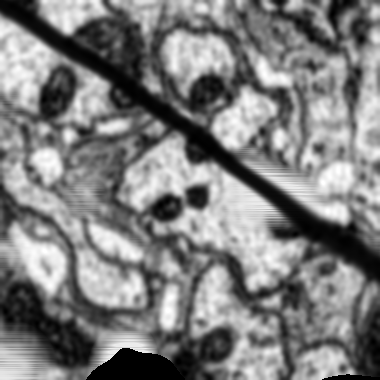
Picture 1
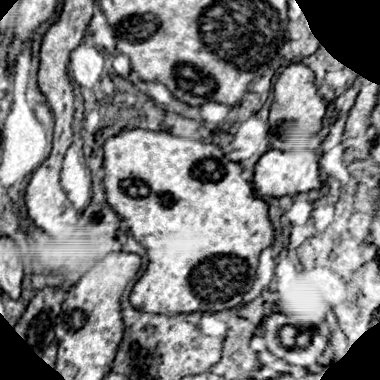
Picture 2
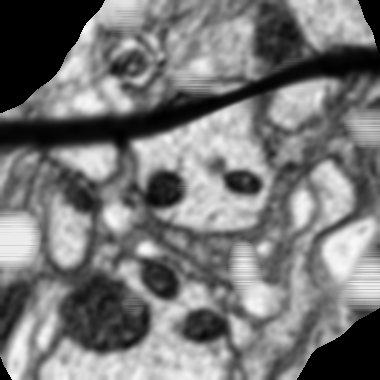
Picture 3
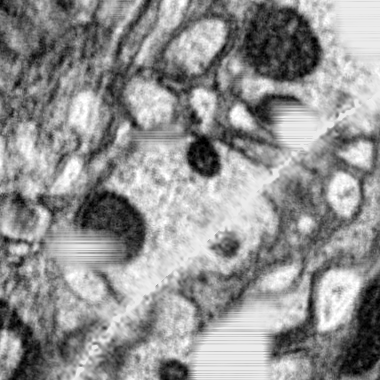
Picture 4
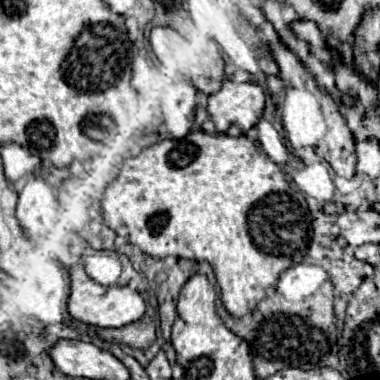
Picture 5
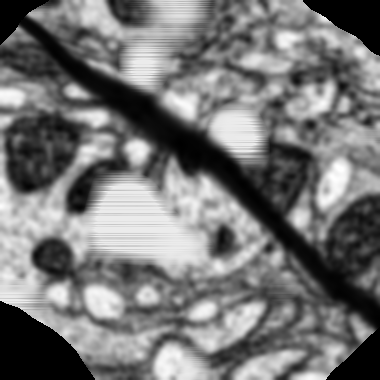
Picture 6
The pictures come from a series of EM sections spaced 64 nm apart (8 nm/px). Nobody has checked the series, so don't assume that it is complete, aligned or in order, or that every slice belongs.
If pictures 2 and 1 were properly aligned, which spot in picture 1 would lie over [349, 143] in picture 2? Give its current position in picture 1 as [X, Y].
[264, 50]

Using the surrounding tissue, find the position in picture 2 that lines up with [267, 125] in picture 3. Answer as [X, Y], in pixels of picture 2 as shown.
[131, 251]

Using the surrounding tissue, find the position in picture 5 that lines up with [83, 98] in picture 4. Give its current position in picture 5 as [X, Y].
[309, 99]

